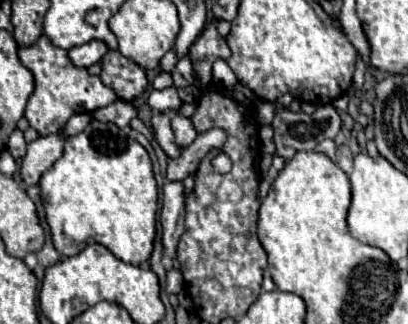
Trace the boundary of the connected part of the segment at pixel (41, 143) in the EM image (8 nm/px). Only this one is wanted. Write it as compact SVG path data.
M59 133L49 137L39 137L27 145L27 155L21 161L21 179L23 183L37 185L41 175L63 155L63 139Z

